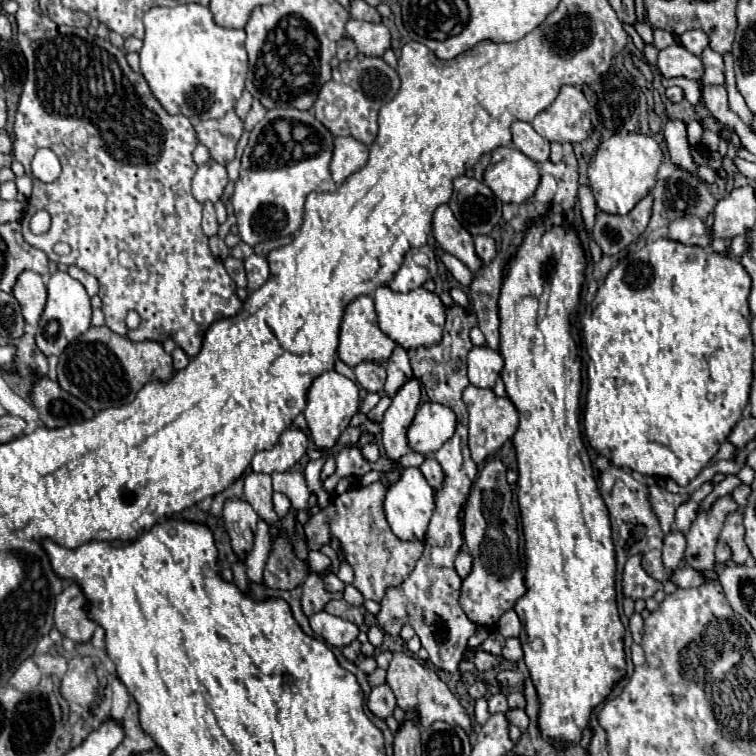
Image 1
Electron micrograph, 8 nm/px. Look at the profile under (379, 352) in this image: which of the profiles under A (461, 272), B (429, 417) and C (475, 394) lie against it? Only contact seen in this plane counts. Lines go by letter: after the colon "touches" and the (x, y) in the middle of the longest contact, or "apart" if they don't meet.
A: apart
B: apart
C: apart

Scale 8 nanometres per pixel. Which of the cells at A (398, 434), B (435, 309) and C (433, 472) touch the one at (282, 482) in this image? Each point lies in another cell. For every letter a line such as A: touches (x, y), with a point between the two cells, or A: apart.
A: apart
B: apart
C: apart

